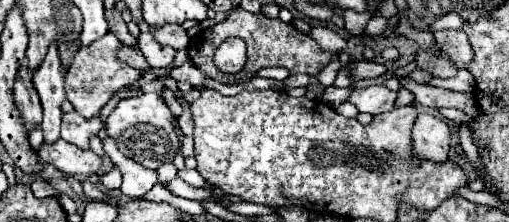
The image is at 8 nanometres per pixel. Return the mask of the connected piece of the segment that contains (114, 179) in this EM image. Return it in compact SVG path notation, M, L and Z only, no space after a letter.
M114 167L110 172L99 176L101 183L109 191L119 189L122 183L122 174L117 167Z

